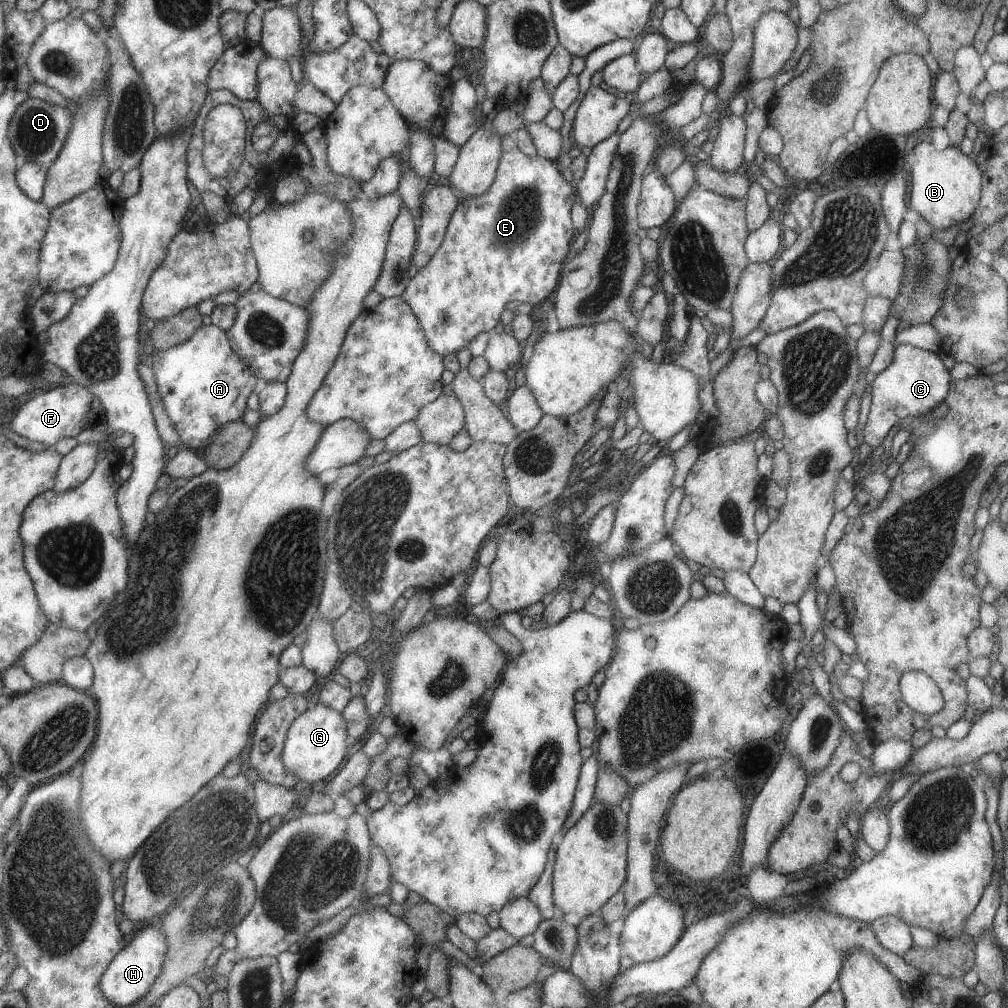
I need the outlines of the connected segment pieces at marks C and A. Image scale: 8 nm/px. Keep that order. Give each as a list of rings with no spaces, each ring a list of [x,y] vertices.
[[[907,344],[895,345],[891,364],[879,372],[867,388],[871,392],[871,406],[862,430],[863,443],[871,449],[876,448],[899,420],[907,416],[926,415],[937,404],[942,404],[950,380],[949,372],[938,355]]]
[[[213,324],[201,326],[185,344],[156,351],[149,363],[183,446],[197,452],[207,448],[219,428],[241,420],[251,392],[261,385],[254,370],[230,348],[226,333]]]

